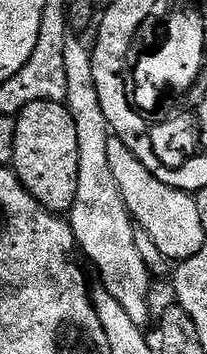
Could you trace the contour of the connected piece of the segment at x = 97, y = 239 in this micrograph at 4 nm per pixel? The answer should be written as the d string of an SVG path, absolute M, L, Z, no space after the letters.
M67 39L64 46L64 71L68 73L66 109L76 122L76 139L80 141L80 178L76 186L76 198L70 207L68 219L74 231L74 243L98 267L101 287L108 290L124 306L128 318L136 326L145 329L150 320L150 283L152 277L146 268L140 250L136 250L133 228L135 223L126 208L108 162L108 138L110 123L100 107L100 94L96 90L96 74L92 74L92 52L81 44L81 39Z

